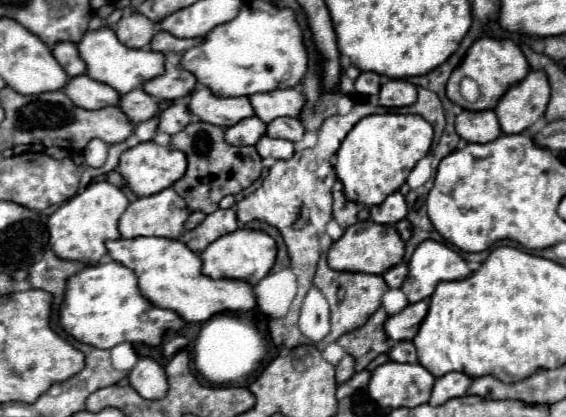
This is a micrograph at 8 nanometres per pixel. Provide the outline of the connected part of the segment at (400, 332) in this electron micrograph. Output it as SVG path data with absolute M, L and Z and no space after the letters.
M419 301L419 303L407 305L401 313L391 315L385 321L385 333L389 335L389 339L391 341L411 341L417 335L419 325L427 315L427 309L429 309L427 301Z

